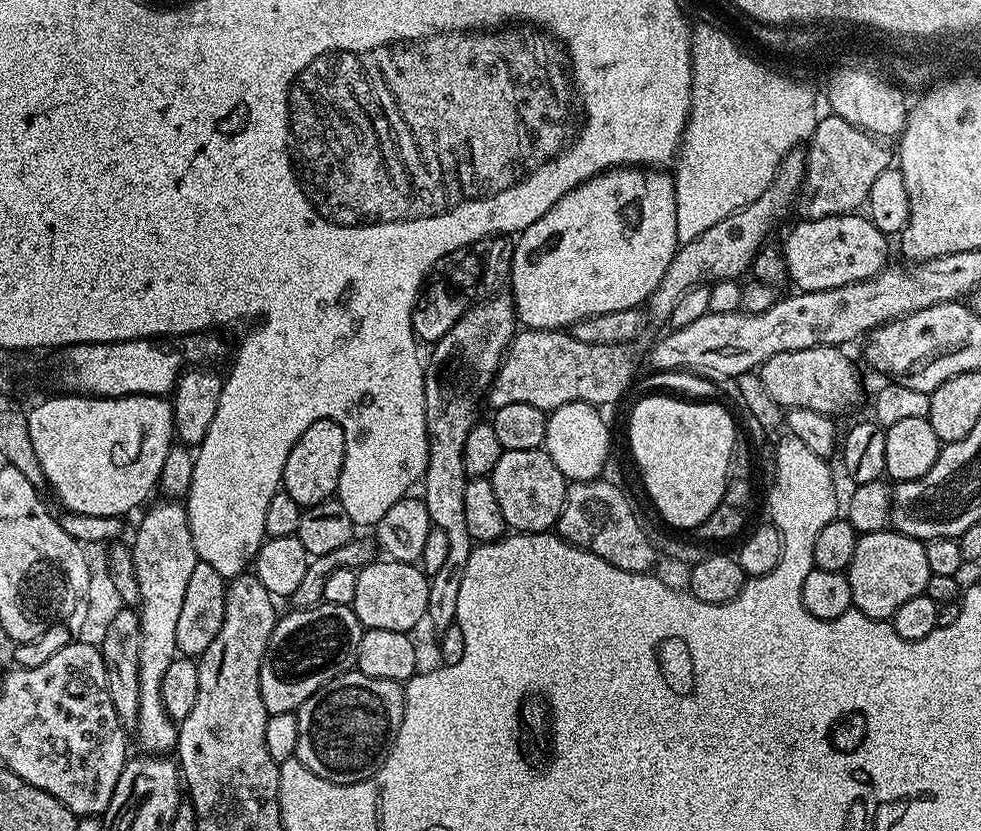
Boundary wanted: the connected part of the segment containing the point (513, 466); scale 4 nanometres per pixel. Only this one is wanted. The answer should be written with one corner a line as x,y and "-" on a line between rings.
543,447
504,451
498,458
498,466
494,466
490,479
494,495
498,498
498,506
502,509
502,518
506,518
509,529
517,533
555,529
568,484
566,477
560,473
558,466
554,466

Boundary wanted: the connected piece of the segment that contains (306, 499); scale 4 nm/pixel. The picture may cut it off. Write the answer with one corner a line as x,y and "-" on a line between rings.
333,420
314,422
314,426
309,426
306,434
294,442
286,458
282,491
290,494
290,498
294,498
294,502
298,502
303,509
333,499
340,487
345,454
346,438
342,426

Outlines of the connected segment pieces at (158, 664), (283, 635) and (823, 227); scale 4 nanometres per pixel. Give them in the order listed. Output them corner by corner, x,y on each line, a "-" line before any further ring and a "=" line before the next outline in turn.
180,502
156,504
140,520
136,541
131,541
130,549
136,580
141,595
138,609
140,618
141,649
138,650
138,718
134,735
140,739
145,753
168,754
175,749
177,721
166,714
162,706
162,678
170,662
178,655
178,617
182,611
182,601
186,598
186,585
190,583
190,573
198,563
194,550
194,538
190,538
188,509
=
321,603
310,610
288,610
276,621
264,659
260,661
260,693
269,716
283,712
296,712
313,696
323,684
349,671
356,663
358,642
364,633
364,627
358,622
349,606
334,606
=
843,214
837,216
818,217
816,219
801,219
801,224
796,224
788,232
788,237
782,241
782,253
787,264
787,279
802,292
817,292
827,288
837,288
853,284
859,280
868,280
876,276
889,263
888,240
889,237
874,226
867,215

